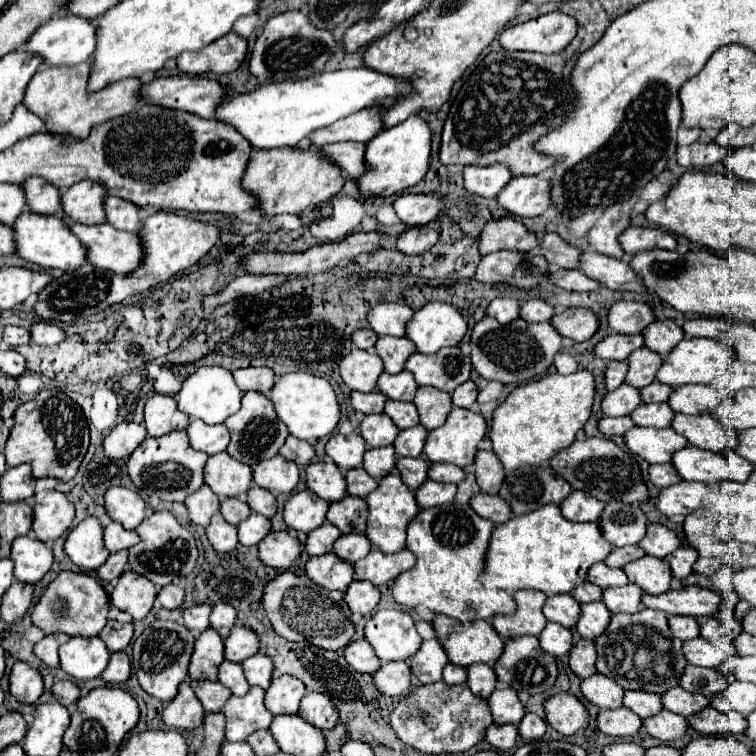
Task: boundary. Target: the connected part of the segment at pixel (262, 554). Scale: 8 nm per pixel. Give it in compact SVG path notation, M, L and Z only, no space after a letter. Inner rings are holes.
M271 531L259 543L259 559L265 565L275 567L279 571L287 571L299 559L299 555L301 555L301 543L289 531L281 531L281 533Z

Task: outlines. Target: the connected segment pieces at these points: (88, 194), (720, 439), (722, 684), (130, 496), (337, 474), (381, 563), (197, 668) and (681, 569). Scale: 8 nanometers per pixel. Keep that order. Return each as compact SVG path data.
M83 179L61 193L61 209L75 223L99 225L105 221L105 195L107 191L103 185L91 179Z
M677 413L671 427L683 437L687 437L687 441L699 449L725 451L725 449L735 449L737 445L737 433L733 429L727 429L713 415Z
M687 665L685 673L681 677L681 687L691 693L703 693L707 697L723 691L733 681L731 675L723 675L717 669L705 669Z
M111 487L105 493L107 515L125 529L135 529L145 519L145 501L137 491L127 487Z
M319 461L307 465L307 487L329 503L339 501L347 495L345 475L331 461Z
M373 547L371 553L365 559L359 559L353 567L357 581L371 581L379 587L389 581L395 581L401 573L413 569L413 565L415 565L415 555L409 549L403 549L403 553L387 555Z
M207 629L195 641L195 651L189 665L191 679L217 681L217 669L223 663L223 639L215 629Z
M681 545L675 553L667 555L665 559L667 559L669 565L671 565L673 577L683 579L683 577L687 577L687 575L693 571L693 563L697 561L697 557L699 557L699 553L697 553L693 547Z

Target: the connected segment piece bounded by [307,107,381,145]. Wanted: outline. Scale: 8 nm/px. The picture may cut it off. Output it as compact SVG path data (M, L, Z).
M379 107L373 109L361 109L359 113L353 113L351 117L343 117L337 123L317 129L307 139L313 145L329 145L337 141L371 141L381 131L381 113Z

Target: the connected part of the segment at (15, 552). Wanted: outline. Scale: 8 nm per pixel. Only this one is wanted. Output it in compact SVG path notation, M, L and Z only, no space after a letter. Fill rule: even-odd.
M17 537L13 541L11 559L15 563L15 579L37 583L53 565L53 551L35 537Z

